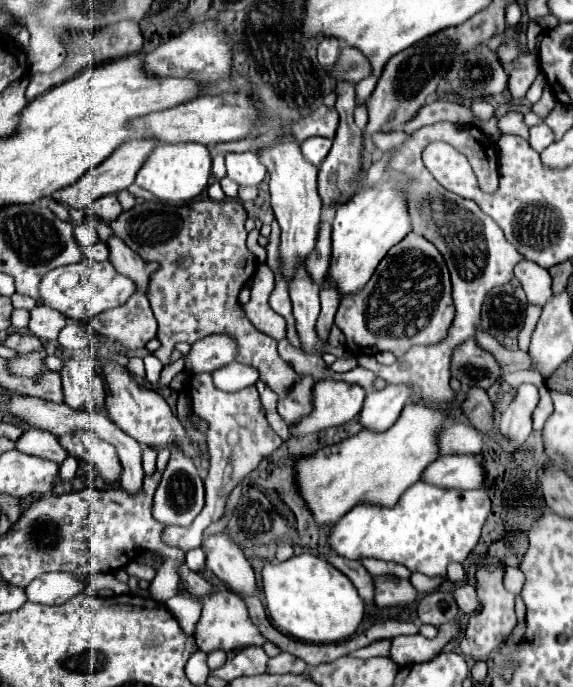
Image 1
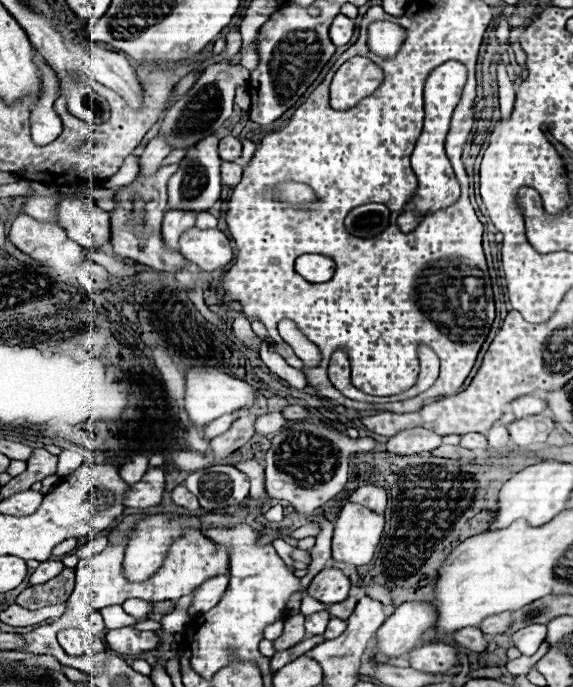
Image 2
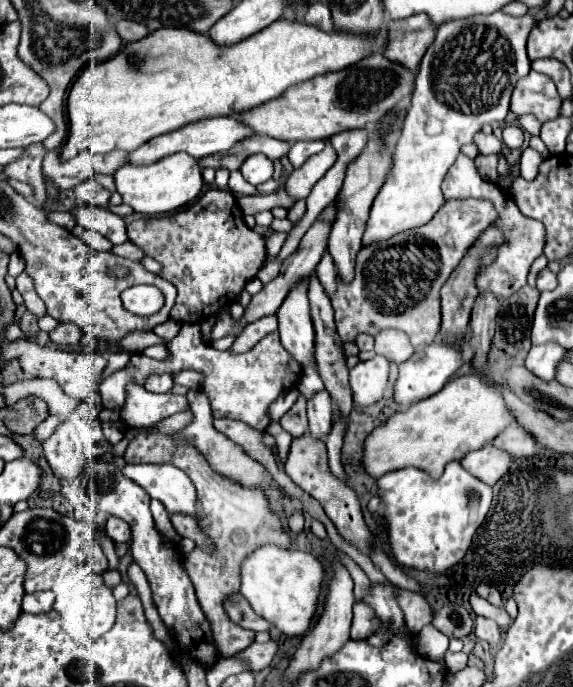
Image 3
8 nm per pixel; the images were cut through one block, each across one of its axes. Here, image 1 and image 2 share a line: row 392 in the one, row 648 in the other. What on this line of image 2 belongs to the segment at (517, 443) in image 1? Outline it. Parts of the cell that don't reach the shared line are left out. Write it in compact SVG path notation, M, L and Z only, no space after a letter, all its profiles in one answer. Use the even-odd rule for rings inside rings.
M532 624L532 626L526 626L522 630L516 630L510 634L514 646L522 652L522 654L528 654L532 656L538 646L544 642L546 638L546 626L540 626L540 624Z

